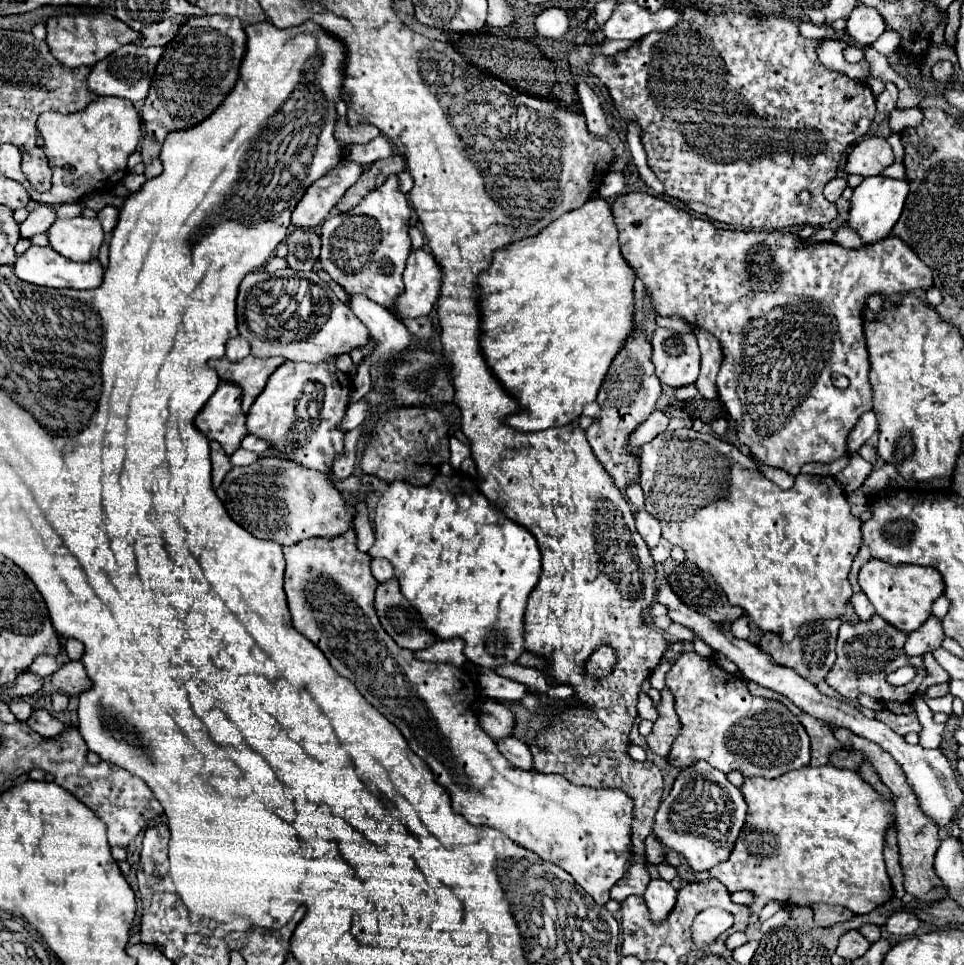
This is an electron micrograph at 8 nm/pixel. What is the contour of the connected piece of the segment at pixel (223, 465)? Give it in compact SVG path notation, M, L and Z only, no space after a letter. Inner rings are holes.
M211 442L211 466L213 466L213 488L221 484L225 474L231 470L229 456L223 452L223 448L217 442Z

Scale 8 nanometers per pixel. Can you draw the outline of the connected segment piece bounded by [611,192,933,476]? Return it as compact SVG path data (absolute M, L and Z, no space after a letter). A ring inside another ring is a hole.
M623 194L617 196L613 202L613 216L615 216L615 226L619 230L619 246L625 256L625 260L637 270L639 278L645 284L647 294L653 300L655 312L659 316L679 316L685 322L689 322L695 328L703 328L717 336L721 342L723 350L723 362L721 370L717 374L717 394L719 400L723 402L723 408L727 410L729 418L733 420L733 426L737 430L737 438L741 444L745 444L751 450L751 458L763 466L773 466L789 472L791 476L797 476L801 466L805 462L833 462L847 454L845 450L845 438L857 424L863 412L871 410L871 386L869 386L869 354L865 346L865 334L863 334L863 316L861 308L865 304L865 298L869 294L897 294L897 292L909 292L915 288L931 288L933 278L931 270L913 254L913 250L897 236L887 236L881 242L875 244L865 244L857 250L843 248L833 242L823 242L823 244L809 244L801 240L797 234L781 234L781 232L741 232L741 230L723 230L715 228L713 222L697 218L663 198L655 198L649 194ZM839 372L849 378L849 386L845 390L839 390L833 386L831 376Z

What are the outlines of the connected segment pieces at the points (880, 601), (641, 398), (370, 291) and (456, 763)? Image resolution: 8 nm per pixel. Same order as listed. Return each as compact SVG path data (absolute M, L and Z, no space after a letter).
M869 560L859 572L859 586L863 594L871 600L875 612L897 626L905 634L917 630L929 616L933 602L943 594L943 578L935 568L921 568L921 566L891 566L881 560Z
M641 326L633 328L633 334L625 340L625 346L613 358L605 382L597 394L597 404L601 406L599 416L595 416L593 424L587 428L587 440L603 464L603 468L615 480L615 486L625 492L631 478L639 476L639 458L629 454L627 442L631 432L643 424L655 410L655 402L661 396L661 382L655 376L655 366L651 362L651 342L645 338Z
M397 176L379 190L369 192L359 206L327 218L321 226L321 264L325 272L345 288L347 294L365 294L389 308L401 294L401 274L411 252L409 202L399 190Z
M353 526L347 530L347 534L333 540L309 538L293 546L285 546L283 556L287 562L285 594L293 628L321 648L337 674L349 678L365 700L371 702L389 722L393 722L405 740L409 738L409 748L433 770L435 780L451 792L453 810L465 816L467 822L475 826L491 826L509 836L515 844L563 868L597 904L607 904L609 890L625 876L633 860L633 800L617 788L575 786L559 774L541 774L533 770L527 772L509 764L507 758L497 750L493 738L481 730L477 716L471 710L473 700L479 696L475 680L463 668L415 660L411 650L399 648L381 628L373 608L377 580L371 576L371 558L369 554L357 550Z

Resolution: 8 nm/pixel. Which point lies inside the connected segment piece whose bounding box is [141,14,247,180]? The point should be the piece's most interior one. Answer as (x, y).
(200, 66)

